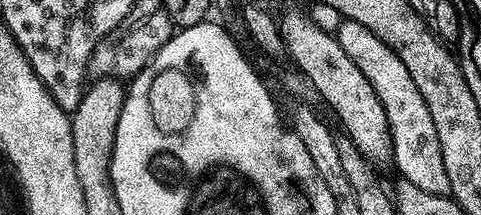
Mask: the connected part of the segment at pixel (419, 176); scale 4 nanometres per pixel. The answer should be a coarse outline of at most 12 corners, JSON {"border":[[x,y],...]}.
{"border":[[370,28],[335,36],[386,110],[399,177],[451,195],[438,132],[406,64]]}

